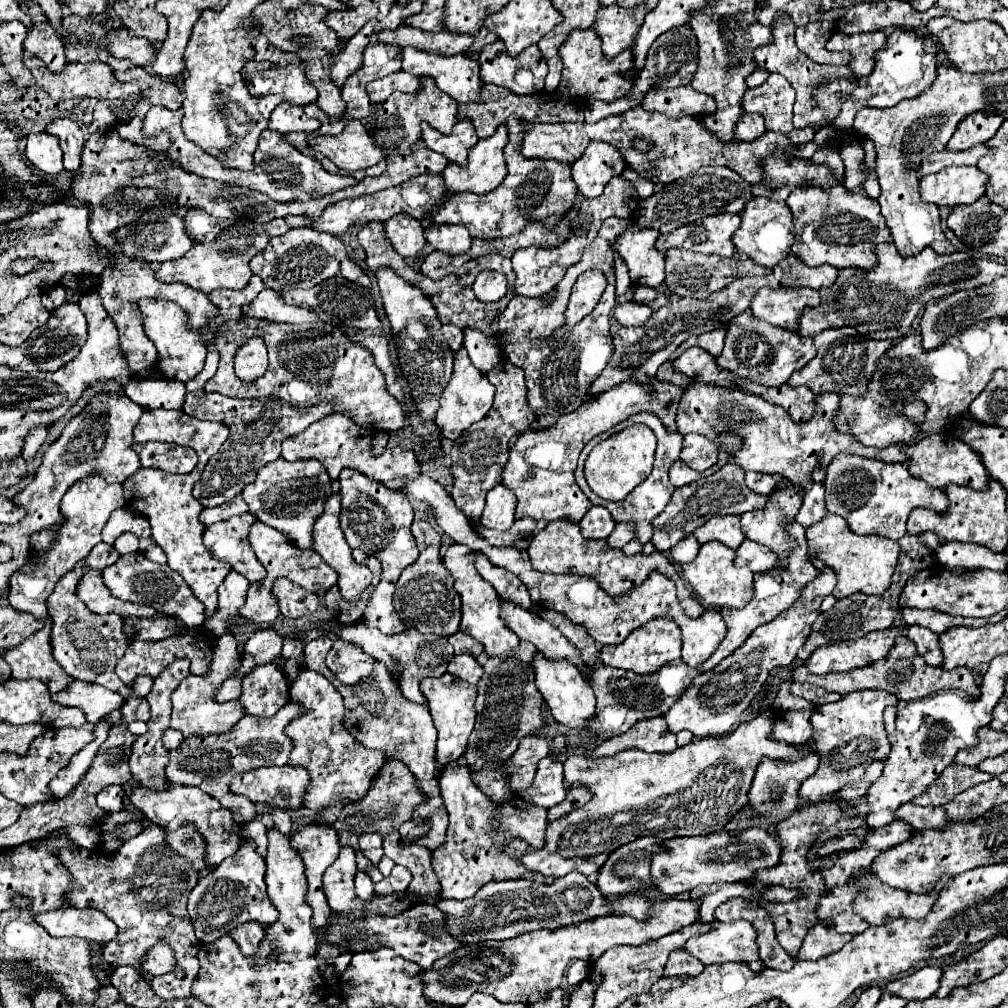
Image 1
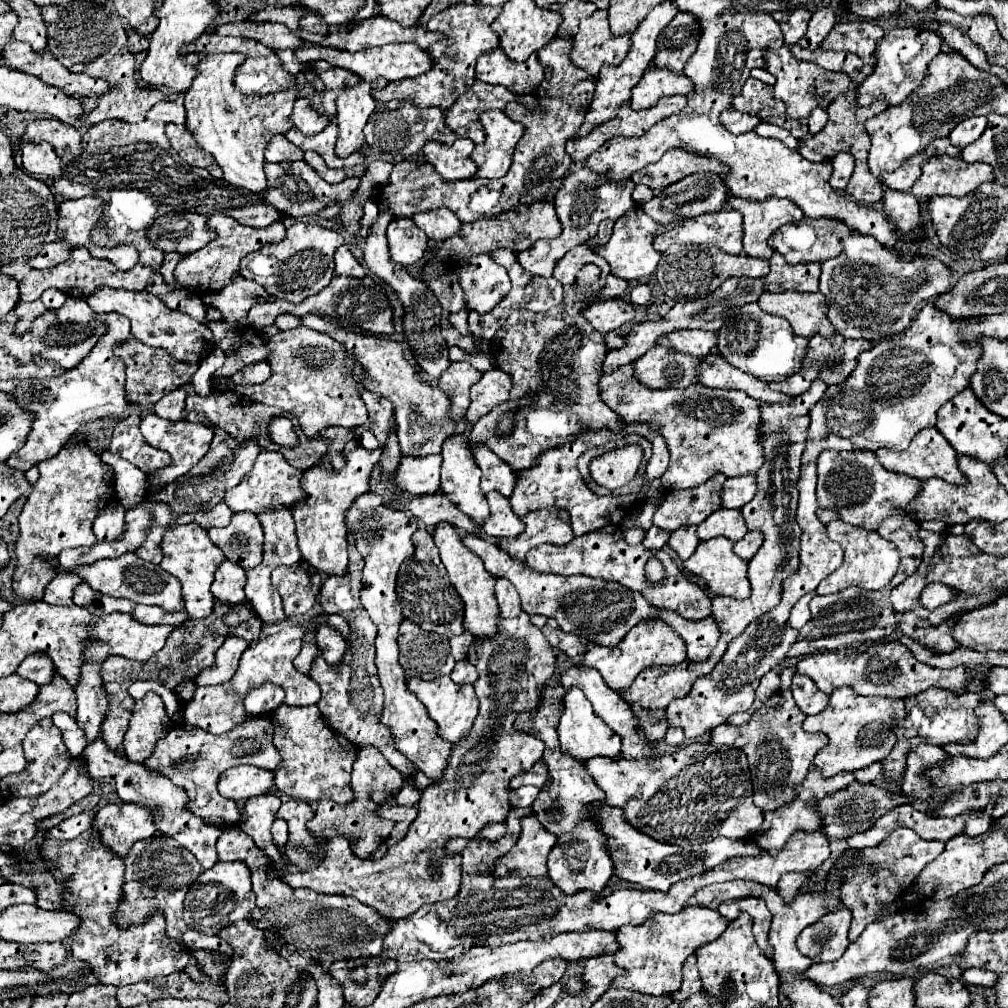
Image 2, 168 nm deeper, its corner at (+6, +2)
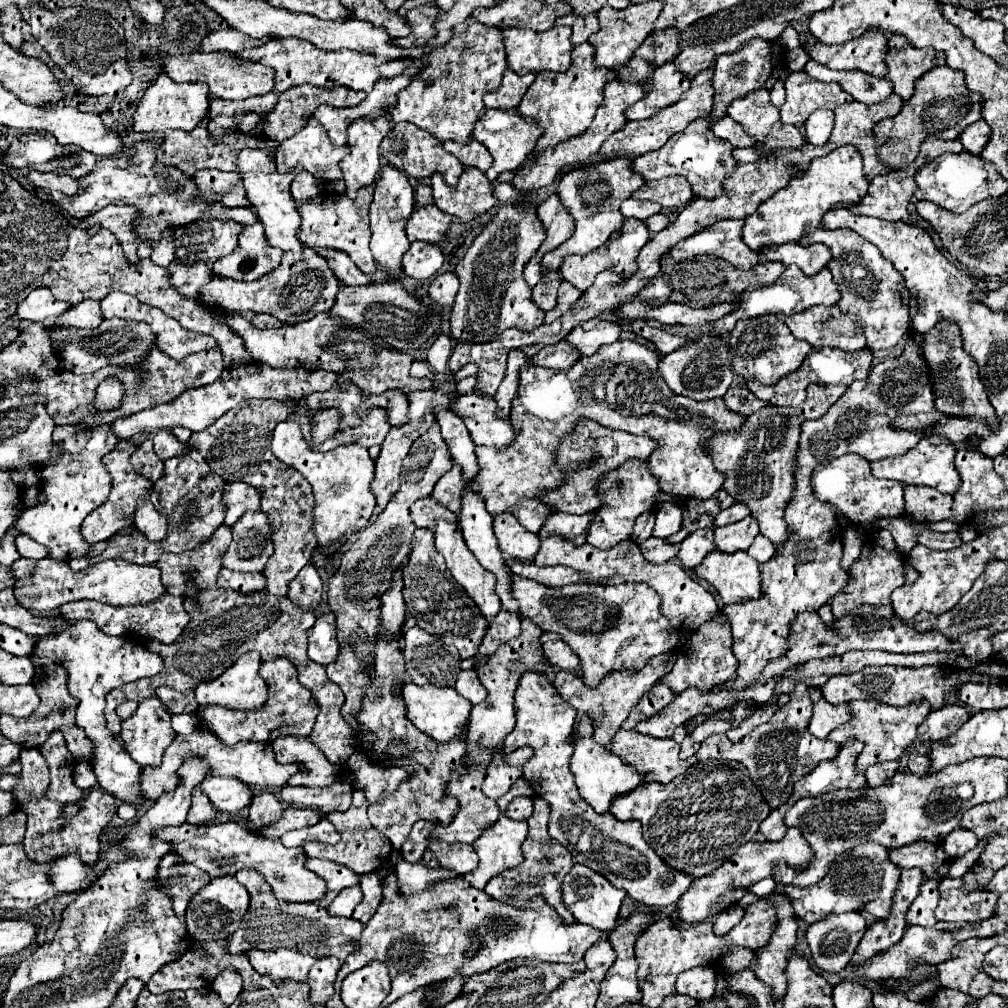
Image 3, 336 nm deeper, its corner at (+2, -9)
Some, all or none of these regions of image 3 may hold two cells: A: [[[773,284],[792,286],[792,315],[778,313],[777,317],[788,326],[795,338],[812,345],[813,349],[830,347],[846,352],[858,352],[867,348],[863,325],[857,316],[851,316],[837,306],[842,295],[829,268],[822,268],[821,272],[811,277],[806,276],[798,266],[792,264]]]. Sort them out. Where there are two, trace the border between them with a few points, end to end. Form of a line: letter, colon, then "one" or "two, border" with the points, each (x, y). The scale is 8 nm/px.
A: two, border (836, 305), (813, 305), (792, 315)

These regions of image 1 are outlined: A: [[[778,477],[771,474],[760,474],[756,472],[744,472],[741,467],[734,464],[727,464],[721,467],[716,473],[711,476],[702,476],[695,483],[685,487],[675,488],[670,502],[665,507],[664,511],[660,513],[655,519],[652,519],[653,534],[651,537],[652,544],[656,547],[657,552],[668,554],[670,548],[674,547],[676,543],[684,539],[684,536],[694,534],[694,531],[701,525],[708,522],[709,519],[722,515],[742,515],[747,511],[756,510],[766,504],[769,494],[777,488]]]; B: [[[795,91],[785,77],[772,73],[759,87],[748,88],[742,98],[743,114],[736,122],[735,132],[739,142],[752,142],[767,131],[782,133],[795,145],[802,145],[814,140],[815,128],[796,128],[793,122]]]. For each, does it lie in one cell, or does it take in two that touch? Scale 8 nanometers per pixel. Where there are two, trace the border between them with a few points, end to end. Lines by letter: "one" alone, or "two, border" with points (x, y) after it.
A: two, border (745, 472), (743, 480), (747, 488), (754, 493), (768, 495)
B: two, border (743, 112), (758, 113), (762, 117), (766, 129)

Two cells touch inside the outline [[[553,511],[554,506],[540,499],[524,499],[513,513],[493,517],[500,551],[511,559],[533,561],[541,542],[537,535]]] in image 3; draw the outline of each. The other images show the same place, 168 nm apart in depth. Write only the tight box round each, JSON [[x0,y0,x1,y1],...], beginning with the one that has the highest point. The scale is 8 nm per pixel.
[[513,499,555,535],[493,513,541,561]]

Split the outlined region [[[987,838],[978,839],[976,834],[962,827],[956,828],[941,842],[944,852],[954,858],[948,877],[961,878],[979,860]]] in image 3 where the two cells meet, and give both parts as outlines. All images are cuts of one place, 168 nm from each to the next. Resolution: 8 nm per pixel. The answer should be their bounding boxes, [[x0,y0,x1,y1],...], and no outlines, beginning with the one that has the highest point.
[[941,827,978,859],[948,838,988,878]]

